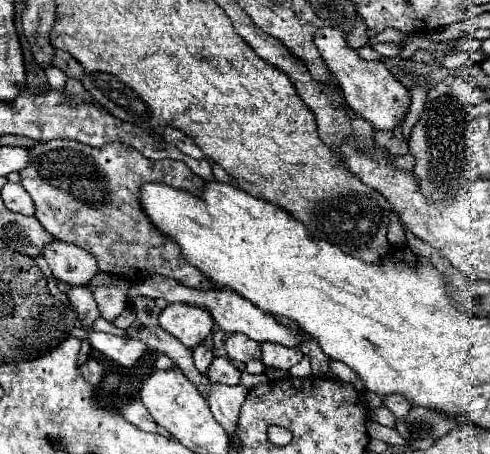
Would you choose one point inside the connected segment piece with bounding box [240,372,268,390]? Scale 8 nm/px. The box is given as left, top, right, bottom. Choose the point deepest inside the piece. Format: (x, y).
(249, 380)

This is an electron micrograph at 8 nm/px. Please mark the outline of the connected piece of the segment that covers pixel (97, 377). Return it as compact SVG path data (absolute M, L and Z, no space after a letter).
M90 358L90 360L86 360L86 362L80 366L80 372L82 372L82 378L84 378L86 382L90 382L90 384L94 384L94 386L100 386L106 370L104 370L104 364L102 364L100 360Z

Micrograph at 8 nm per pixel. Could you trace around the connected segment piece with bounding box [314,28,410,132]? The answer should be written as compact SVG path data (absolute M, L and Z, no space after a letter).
M322 28L316 32L314 42L326 66L330 68L332 76L336 78L336 82L340 82L344 90L344 100L348 102L348 106L364 120L368 120L376 130L392 132L408 114L410 92L392 76L392 72L380 60L364 60L358 56L356 50L348 48L342 32L334 28Z

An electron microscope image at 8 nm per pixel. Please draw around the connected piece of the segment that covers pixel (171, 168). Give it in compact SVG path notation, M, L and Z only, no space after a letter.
M50 140L36 144L30 148L30 166L20 170L22 186L32 196L36 204L36 218L40 224L58 240L76 244L84 250L88 250L100 266L100 272L108 272L126 280L140 280L152 274L160 274L172 280L182 282L188 288L194 290L208 290L214 288L214 284L196 268L190 266L180 252L180 246L156 230L156 226L150 222L150 218L144 214L140 206L140 188L146 182L162 182L168 186L174 186L176 190L186 192L200 192L204 190L204 180L190 172L182 162L174 160L148 160L132 146L126 146L122 142L110 142L102 148L94 148L88 144L80 144L74 140Z

